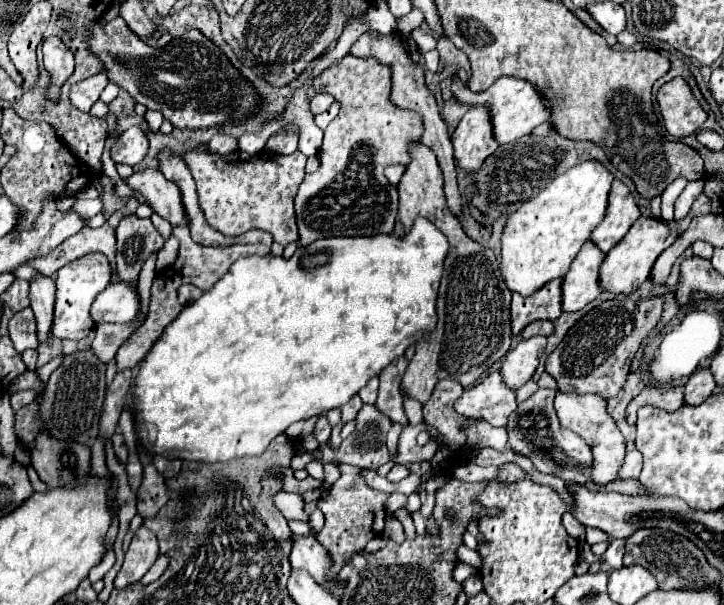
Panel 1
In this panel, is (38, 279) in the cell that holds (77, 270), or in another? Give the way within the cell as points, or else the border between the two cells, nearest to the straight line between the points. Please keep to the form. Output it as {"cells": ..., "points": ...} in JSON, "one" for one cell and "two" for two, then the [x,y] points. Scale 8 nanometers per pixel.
{"cells":"two","points":[[51,337],[50,329],[52,328],[53,304],[55,302],[56,292],[55,278]]}

